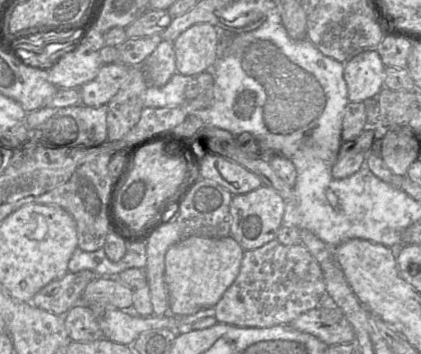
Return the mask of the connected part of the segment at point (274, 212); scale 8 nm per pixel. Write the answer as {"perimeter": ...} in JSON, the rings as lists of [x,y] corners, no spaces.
{"perimeter":[[[262,185],[246,194],[233,195],[229,212],[231,215],[230,236],[244,251],[257,249],[276,239],[285,209],[284,199],[272,188]]]}

